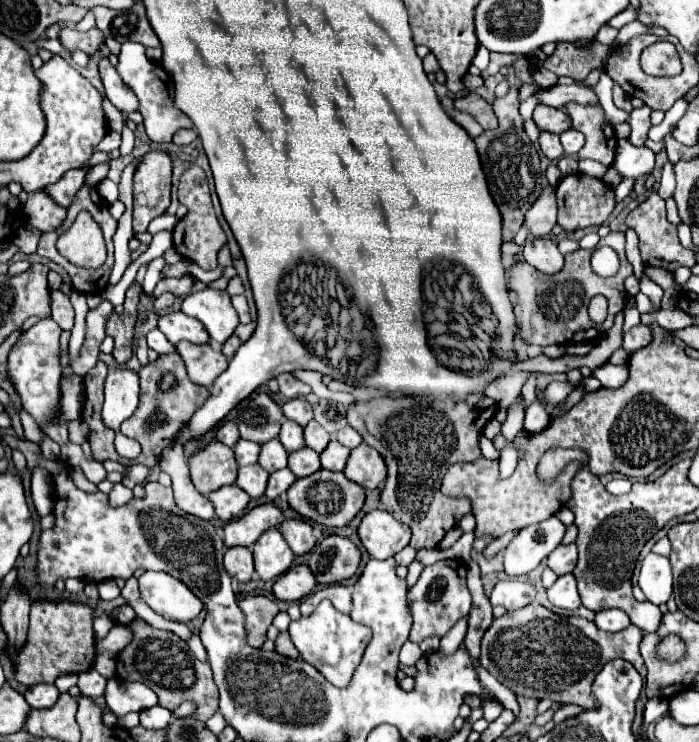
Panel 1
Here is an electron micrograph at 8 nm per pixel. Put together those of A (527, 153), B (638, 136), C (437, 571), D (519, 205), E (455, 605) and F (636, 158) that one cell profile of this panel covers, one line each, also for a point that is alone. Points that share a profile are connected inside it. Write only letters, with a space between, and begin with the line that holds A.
A D
B
C E
F

